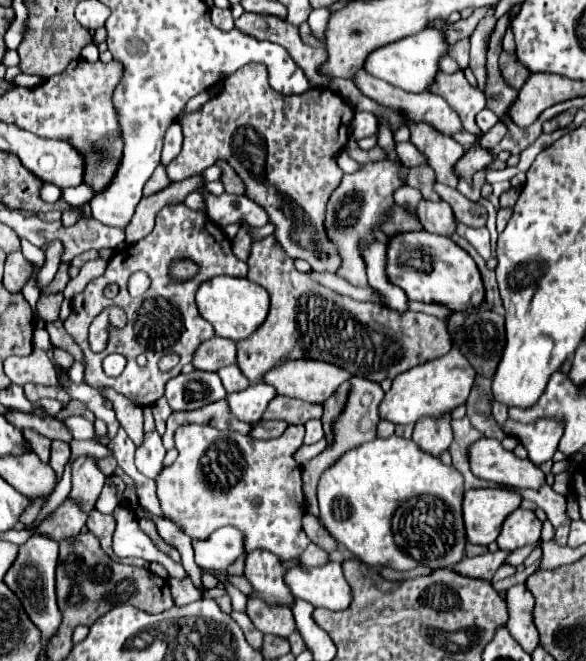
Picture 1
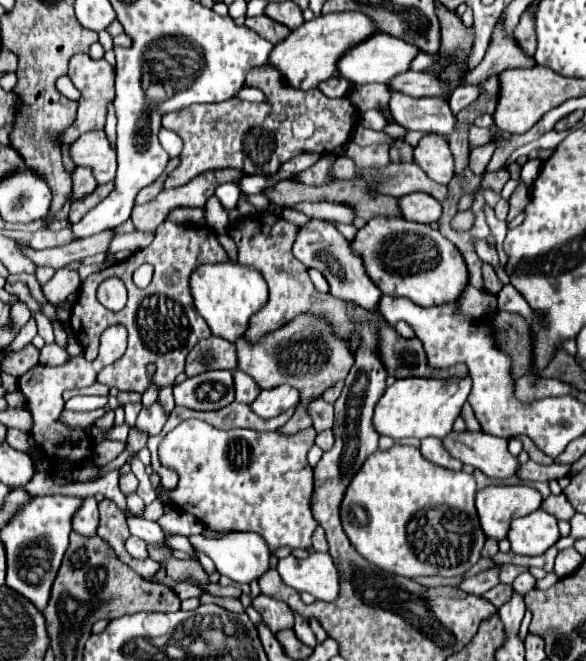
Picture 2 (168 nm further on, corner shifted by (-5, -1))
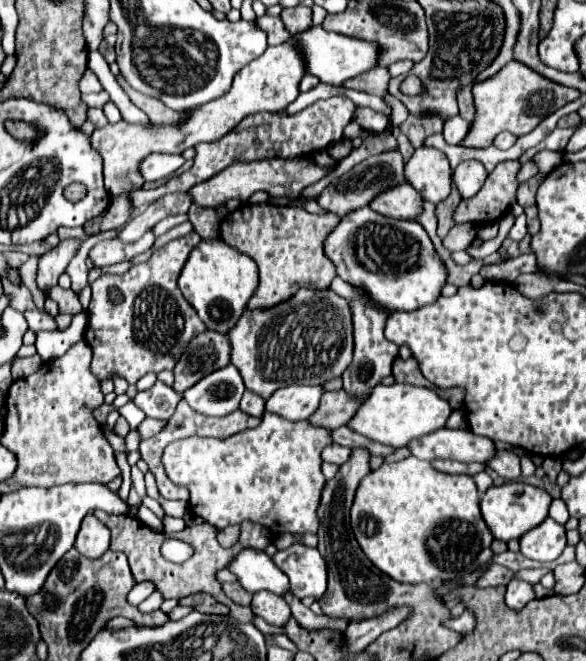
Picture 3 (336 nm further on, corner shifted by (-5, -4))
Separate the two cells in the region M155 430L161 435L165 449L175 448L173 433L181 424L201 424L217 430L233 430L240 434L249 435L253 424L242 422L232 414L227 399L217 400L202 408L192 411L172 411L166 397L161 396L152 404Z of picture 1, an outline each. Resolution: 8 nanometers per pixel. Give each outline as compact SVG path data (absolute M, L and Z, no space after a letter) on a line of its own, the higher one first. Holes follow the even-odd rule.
M161 396L156 403L152 404L153 418L155 421L155 430L164 435L166 429L167 418L172 414L172 408L168 405L166 397Z
M227 399L217 400L202 408L192 411L172 411L167 418L164 435L161 435L162 445L165 449L175 448L173 433L181 424L201 424L216 428L217 430L233 430L240 434L249 435L253 424L242 422L232 414Z

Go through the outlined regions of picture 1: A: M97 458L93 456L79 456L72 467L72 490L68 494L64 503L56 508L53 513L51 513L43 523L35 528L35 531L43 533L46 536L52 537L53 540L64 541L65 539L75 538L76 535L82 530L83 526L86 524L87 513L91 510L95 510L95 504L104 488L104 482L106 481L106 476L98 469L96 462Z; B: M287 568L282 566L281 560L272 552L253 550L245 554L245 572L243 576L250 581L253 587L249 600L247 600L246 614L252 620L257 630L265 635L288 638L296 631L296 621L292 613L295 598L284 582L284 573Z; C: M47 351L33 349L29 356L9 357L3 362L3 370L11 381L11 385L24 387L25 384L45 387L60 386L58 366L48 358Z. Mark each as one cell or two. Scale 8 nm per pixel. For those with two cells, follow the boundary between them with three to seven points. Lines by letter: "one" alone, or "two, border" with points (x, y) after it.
A: two, border (68, 499), (77, 507), (86, 513)
B: two, border (250, 596), (260, 597), (270, 603), (283, 603), (290, 607)
C: one

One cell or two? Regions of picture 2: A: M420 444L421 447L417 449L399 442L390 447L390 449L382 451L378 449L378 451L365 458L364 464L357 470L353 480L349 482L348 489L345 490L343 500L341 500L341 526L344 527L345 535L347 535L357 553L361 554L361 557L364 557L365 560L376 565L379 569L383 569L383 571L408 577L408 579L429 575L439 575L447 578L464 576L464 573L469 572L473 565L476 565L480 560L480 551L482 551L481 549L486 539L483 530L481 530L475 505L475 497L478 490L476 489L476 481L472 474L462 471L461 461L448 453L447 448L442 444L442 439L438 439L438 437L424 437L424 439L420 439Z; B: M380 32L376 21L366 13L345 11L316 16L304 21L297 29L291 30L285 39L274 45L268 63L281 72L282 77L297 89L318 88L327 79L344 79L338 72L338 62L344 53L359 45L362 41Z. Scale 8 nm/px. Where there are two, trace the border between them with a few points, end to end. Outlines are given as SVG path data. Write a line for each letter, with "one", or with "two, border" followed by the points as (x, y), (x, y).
A: two, border (418, 448), (425, 458), (434, 463), (453, 470), (461, 470)
B: one

